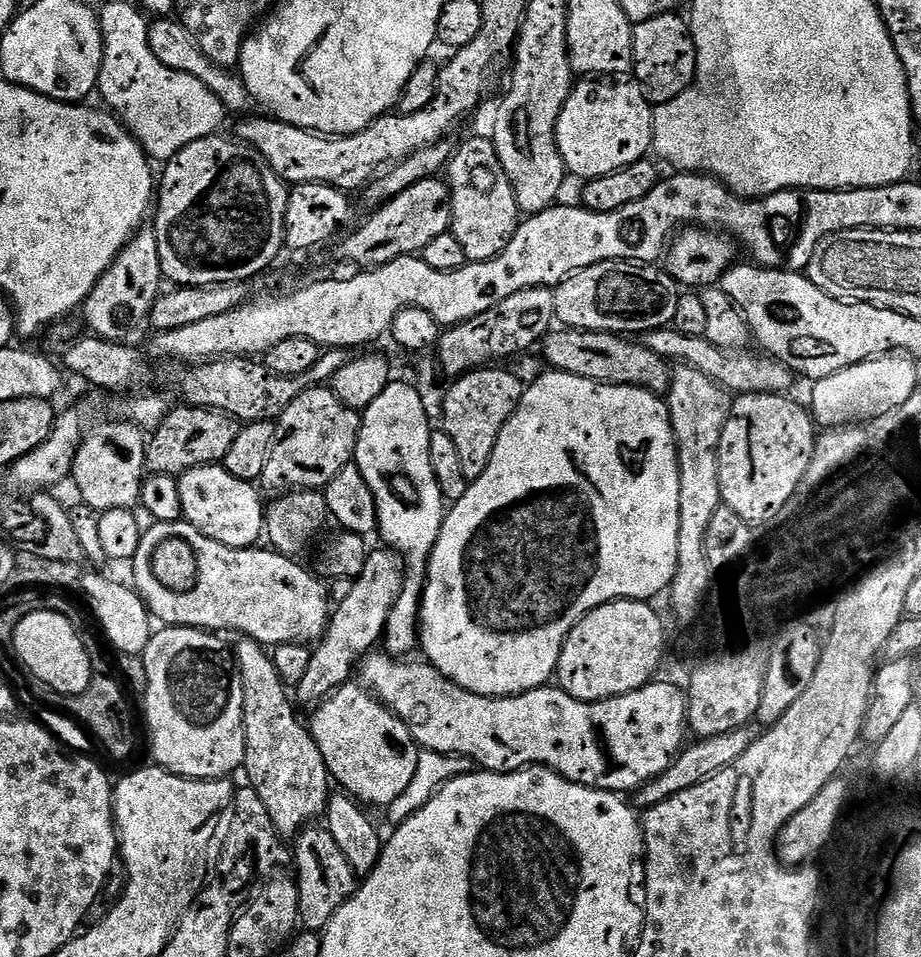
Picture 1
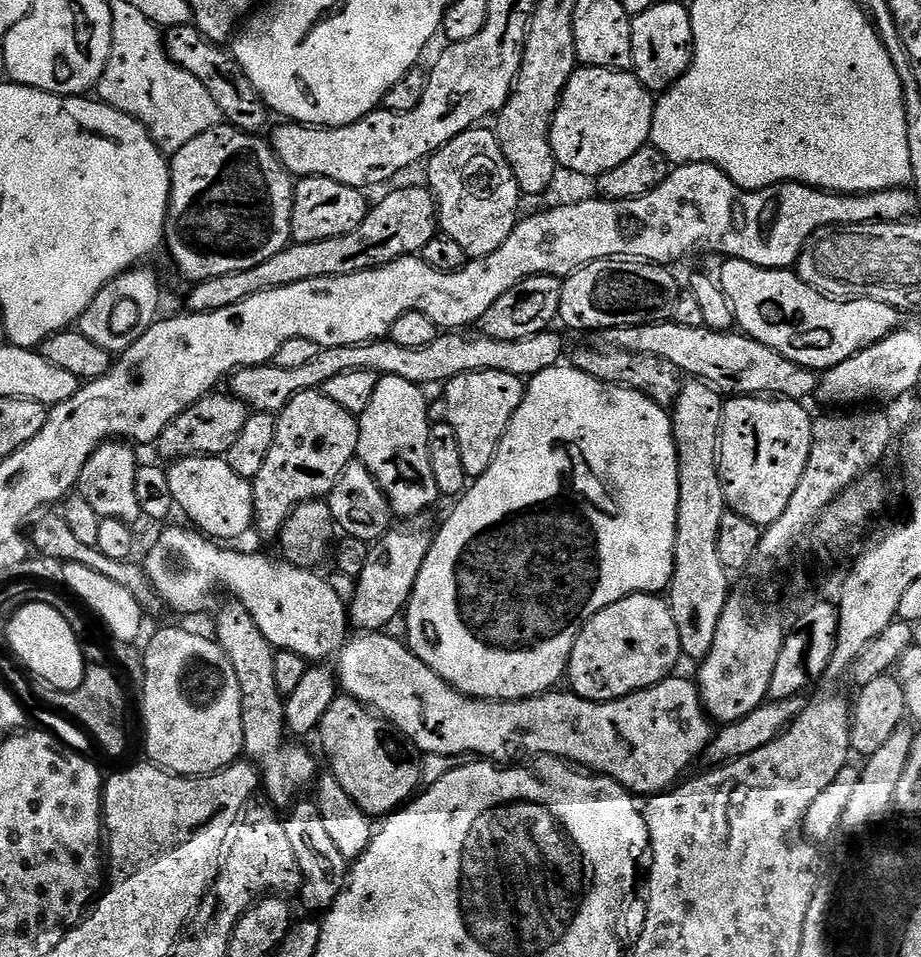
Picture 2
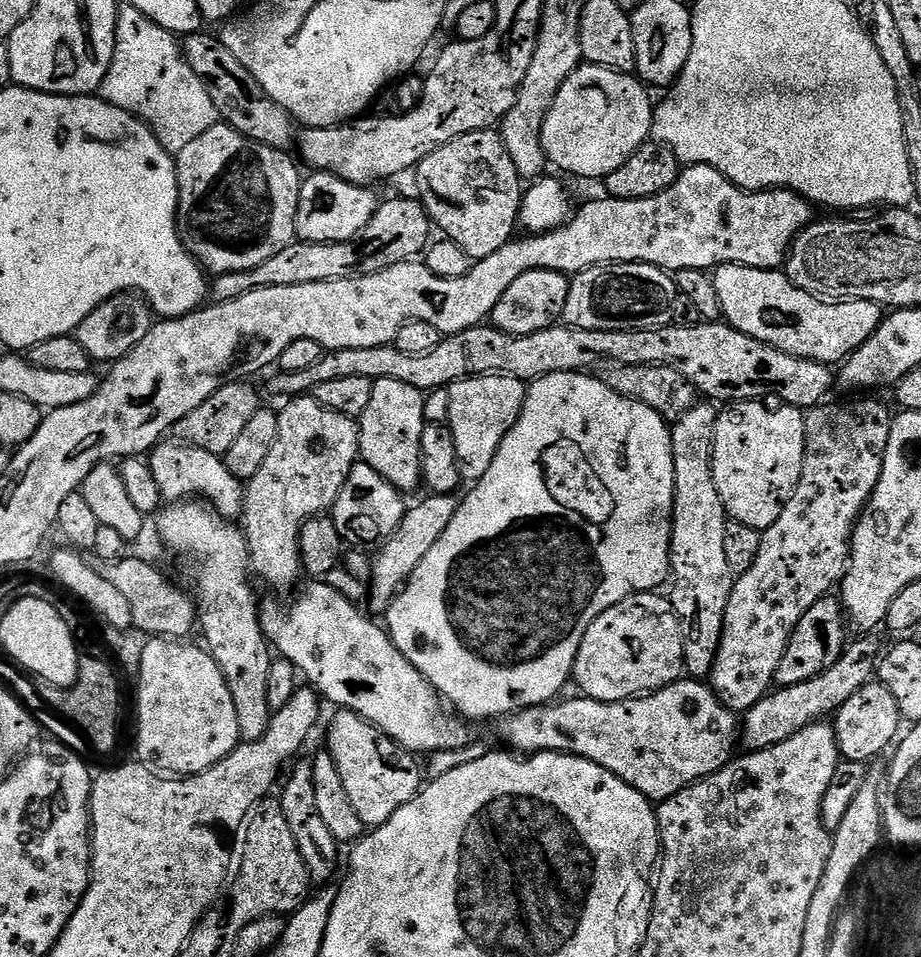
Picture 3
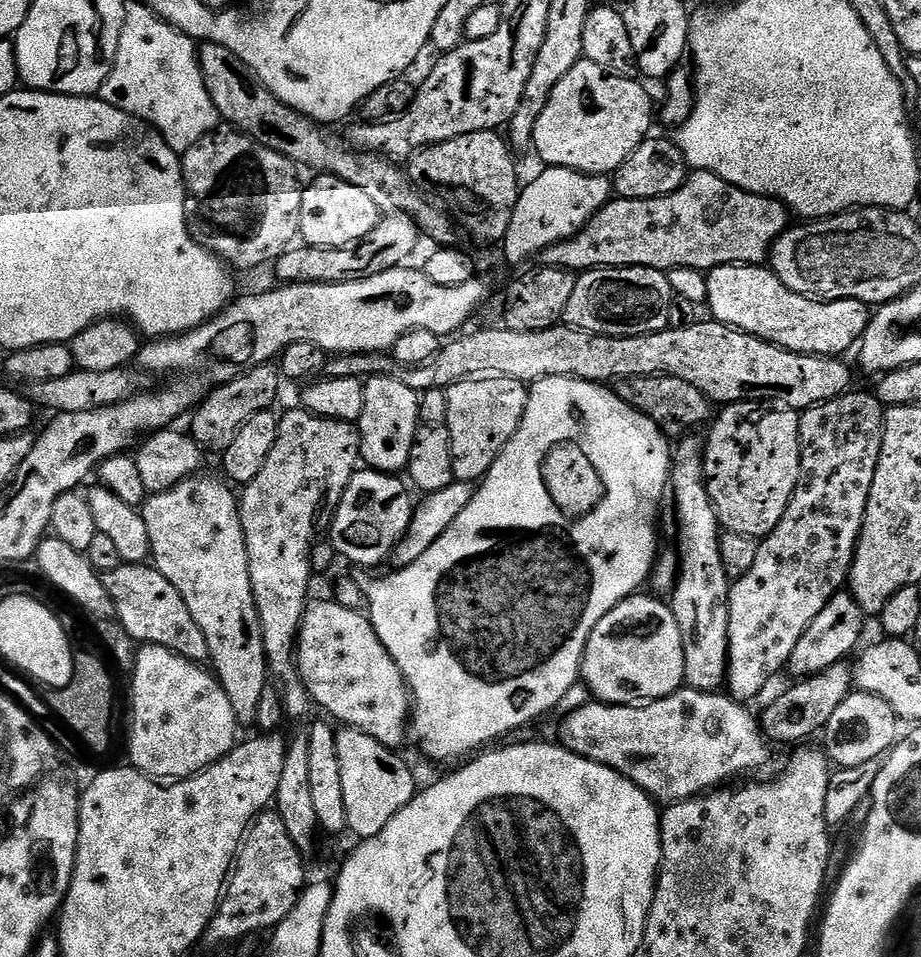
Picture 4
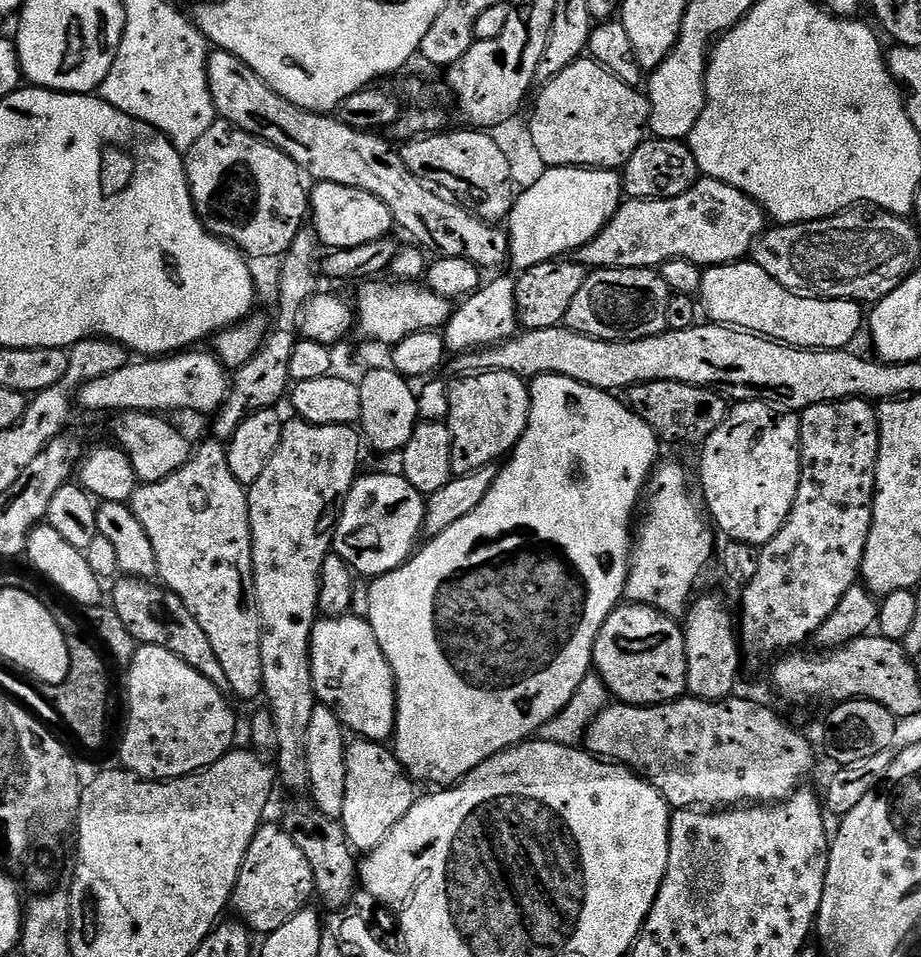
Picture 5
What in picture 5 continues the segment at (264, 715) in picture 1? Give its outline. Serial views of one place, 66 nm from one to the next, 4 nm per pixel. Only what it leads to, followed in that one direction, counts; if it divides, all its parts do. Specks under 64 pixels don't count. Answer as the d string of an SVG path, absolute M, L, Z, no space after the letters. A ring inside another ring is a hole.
M208 438L201 448L195 449L192 459L184 463L181 468L174 470L170 478L162 478L162 482L153 484L140 484L130 501L132 513L142 524L142 530L146 530L146 538L150 538L150 546L154 546L154 558L156 559L156 570L163 587L175 594L180 601L194 614L198 626L210 638L210 647L214 650L214 655L218 657L218 663L222 666L222 671L226 674L226 679L230 681L232 696L241 696L244 700L252 700L255 696L259 697L264 690L262 682L262 650L260 649L260 615L256 609L256 596L252 593L252 531L250 530L250 514L248 513L248 493L245 485L230 474L228 465L228 449L221 441L215 438Z

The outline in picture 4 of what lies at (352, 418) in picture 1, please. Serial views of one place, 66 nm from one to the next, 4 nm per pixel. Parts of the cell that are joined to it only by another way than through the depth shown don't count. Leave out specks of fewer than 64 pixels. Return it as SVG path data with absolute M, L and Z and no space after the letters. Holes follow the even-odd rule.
M296 406L293 412L280 416L278 442L274 442L274 450L270 450L266 466L262 466L254 482L243 485L238 496L240 521L250 566L250 586L254 590L254 602L260 619L268 675L284 697L284 715L289 721L302 719L314 708L308 685L300 677L300 670L296 666L296 642L300 634L300 623L304 620L304 611L310 603L308 587L314 579L312 545L318 540L316 531L323 524L324 527L331 525L342 494L360 463L360 429L356 424L322 418L302 406Z

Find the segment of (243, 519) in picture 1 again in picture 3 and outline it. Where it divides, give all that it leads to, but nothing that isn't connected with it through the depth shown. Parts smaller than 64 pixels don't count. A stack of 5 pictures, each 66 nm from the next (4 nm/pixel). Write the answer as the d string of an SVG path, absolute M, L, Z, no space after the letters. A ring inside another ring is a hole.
M161 442L152 449L147 462L152 468L158 490L162 490L165 502L188 502L199 498L207 502L218 515L232 522L243 513L245 485L230 470L226 470L223 459L206 450L198 450L183 442L168 444Z

